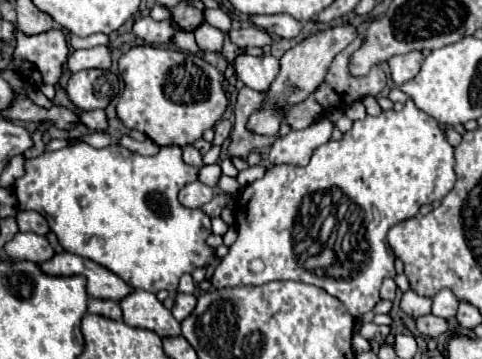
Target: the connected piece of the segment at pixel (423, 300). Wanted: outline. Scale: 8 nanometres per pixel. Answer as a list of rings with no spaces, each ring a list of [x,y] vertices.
[[[409,289],[401,297],[401,311],[411,315],[411,317],[427,315],[427,313],[431,313],[431,299],[429,297],[421,297],[421,295],[417,295],[417,293],[413,293]]]

